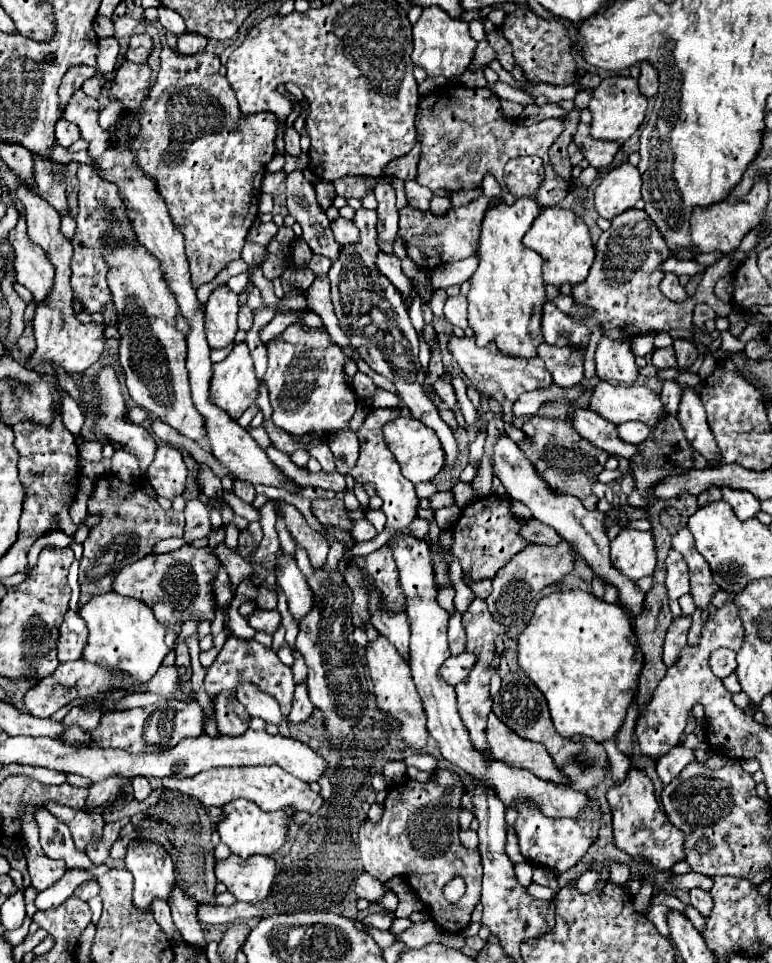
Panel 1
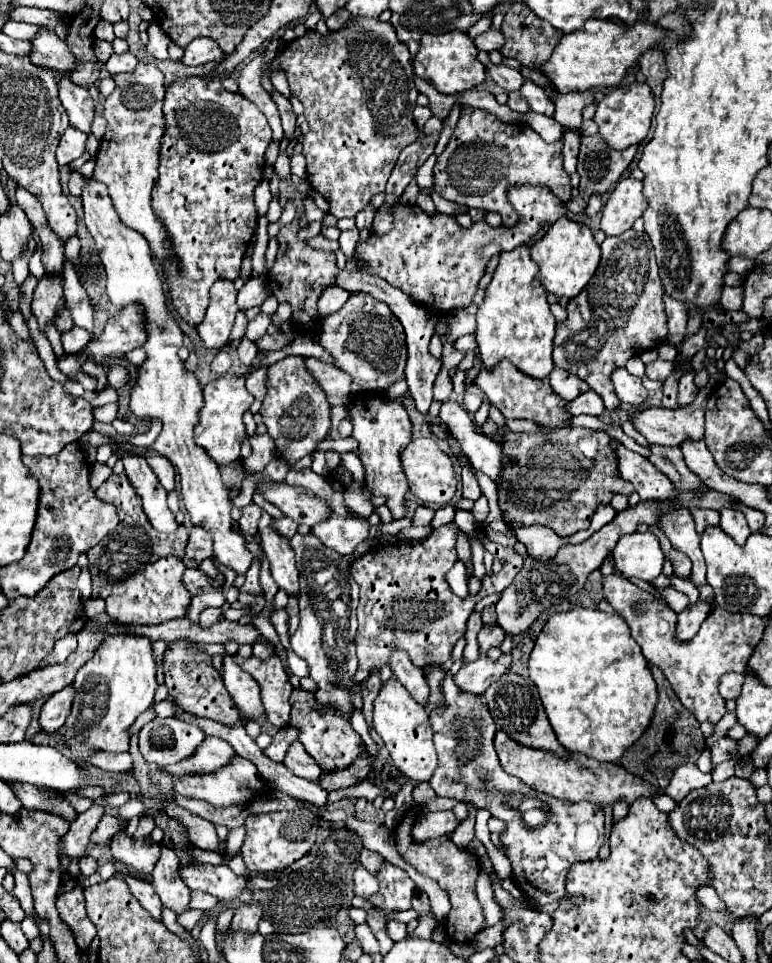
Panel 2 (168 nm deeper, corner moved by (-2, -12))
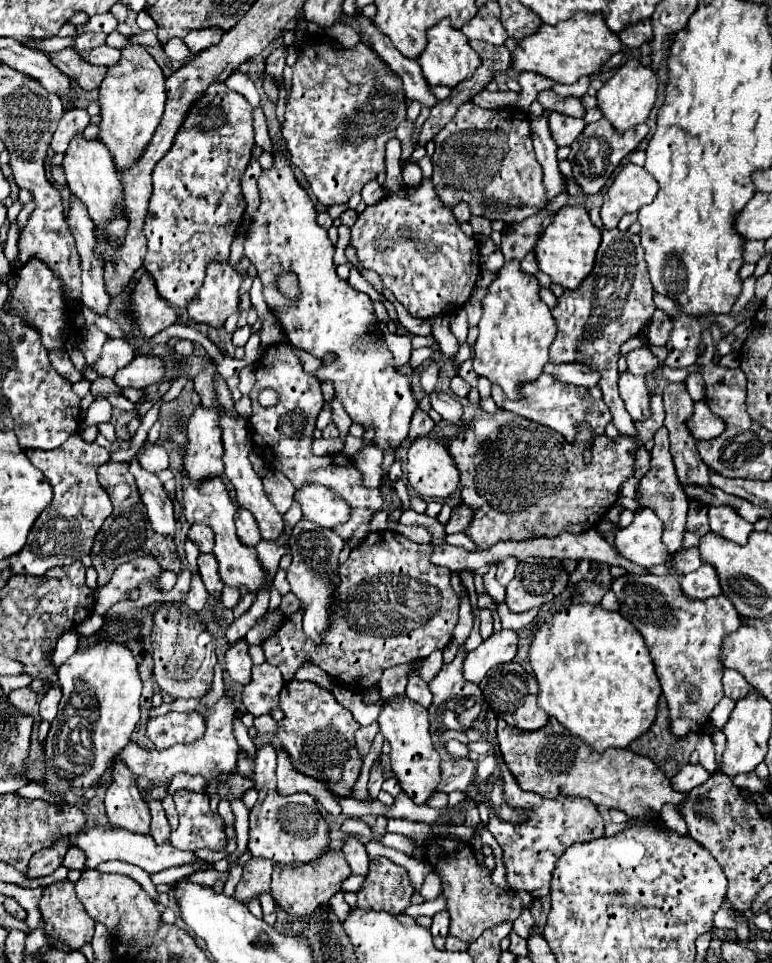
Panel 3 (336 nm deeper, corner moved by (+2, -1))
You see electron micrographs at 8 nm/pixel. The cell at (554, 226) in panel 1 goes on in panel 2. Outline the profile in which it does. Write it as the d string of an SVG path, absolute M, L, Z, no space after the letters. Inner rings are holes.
M564 216L556 220L554 224L550 224L548 232L530 246L530 256L538 264L540 268L538 276L550 294L558 298L562 296L574 298L582 292L582 288L594 276L598 262L600 262L600 246L594 242L594 236L588 226L578 224Z

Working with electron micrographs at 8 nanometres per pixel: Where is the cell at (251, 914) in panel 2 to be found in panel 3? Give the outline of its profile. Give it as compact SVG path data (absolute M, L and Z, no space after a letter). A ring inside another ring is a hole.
M250 857L244 863L244 875L236 887L236 899L246 901L260 897L262 893L270 893L270 875L272 863L262 857Z

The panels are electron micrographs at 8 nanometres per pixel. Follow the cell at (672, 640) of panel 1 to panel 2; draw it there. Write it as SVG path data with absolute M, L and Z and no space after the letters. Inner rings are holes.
M702 600L698 604L690 604L690 608L686 608L686 612L678 614L676 638L680 642L690 640L700 630L700 624L706 620L710 610L712 610L712 606L708 602L702 602Z

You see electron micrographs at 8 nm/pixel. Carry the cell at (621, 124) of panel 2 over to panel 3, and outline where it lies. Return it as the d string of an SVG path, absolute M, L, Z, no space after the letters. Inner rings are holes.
M630 59L598 91L598 107L602 109L604 117L620 133L624 133L626 129L630 129L634 125L640 125L640 123L644 123L648 119L648 115L650 115L650 111L652 111L652 107L656 103L656 89L658 89L656 73L650 67L644 67L638 59Z

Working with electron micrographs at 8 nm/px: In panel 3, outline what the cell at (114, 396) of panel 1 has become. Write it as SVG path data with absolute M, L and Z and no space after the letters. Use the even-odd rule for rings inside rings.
M136 459L130 461L130 473L134 473L134 477L136 477L136 485L142 493L142 501L148 509L148 519L150 519L154 531L174 537L176 535L174 507L172 507L168 493L162 487L160 479L154 473L142 469Z

